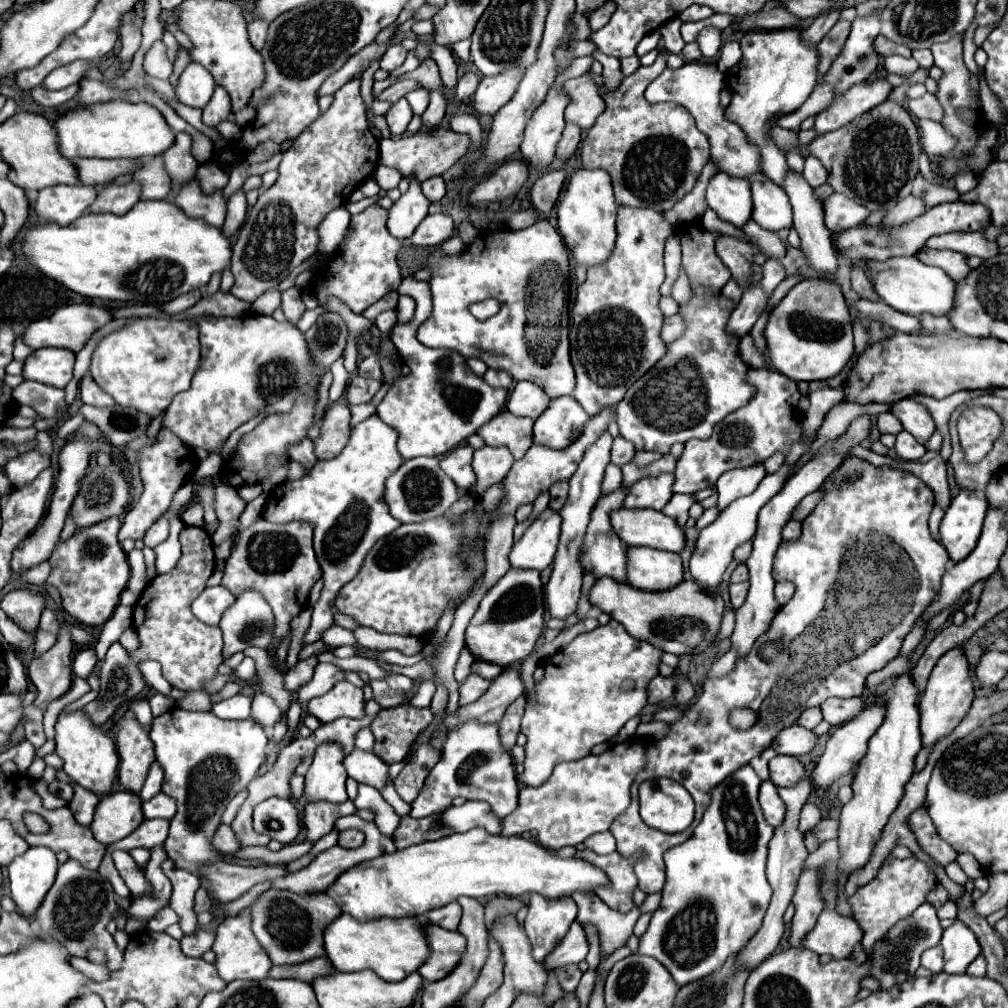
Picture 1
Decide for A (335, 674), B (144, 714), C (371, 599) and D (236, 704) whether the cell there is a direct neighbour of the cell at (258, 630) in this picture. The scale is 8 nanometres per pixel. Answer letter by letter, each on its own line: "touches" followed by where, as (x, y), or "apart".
A: apart
B: apart
C: apart
D: apart

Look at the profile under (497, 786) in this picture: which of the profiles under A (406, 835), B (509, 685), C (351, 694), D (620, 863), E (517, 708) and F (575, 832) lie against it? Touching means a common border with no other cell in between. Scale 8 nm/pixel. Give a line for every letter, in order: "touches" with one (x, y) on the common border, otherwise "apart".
A: touches (424, 817)
B: touches (472, 720)
C: apart
D: apart
E: touches (500, 739)
F: touches (516, 806)

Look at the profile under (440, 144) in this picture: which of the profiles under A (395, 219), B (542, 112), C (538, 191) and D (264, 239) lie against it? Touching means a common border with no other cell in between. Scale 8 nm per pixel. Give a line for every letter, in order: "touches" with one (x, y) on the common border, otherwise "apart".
A: touches (416, 178)
B: apart
C: apart
D: touches (379, 152)

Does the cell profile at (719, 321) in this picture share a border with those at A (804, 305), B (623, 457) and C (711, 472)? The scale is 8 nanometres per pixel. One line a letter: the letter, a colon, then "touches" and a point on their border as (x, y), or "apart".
A: apart
B: touches (628, 442)
C: touches (730, 413)

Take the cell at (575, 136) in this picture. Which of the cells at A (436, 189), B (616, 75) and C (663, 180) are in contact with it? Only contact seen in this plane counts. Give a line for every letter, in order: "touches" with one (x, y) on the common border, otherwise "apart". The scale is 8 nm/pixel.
A: apart
B: apart
C: touches (579, 142)

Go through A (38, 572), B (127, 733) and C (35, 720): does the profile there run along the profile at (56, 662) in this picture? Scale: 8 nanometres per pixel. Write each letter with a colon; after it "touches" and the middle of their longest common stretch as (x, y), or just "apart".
A: apart
B: apart
C: touches (38, 707)

